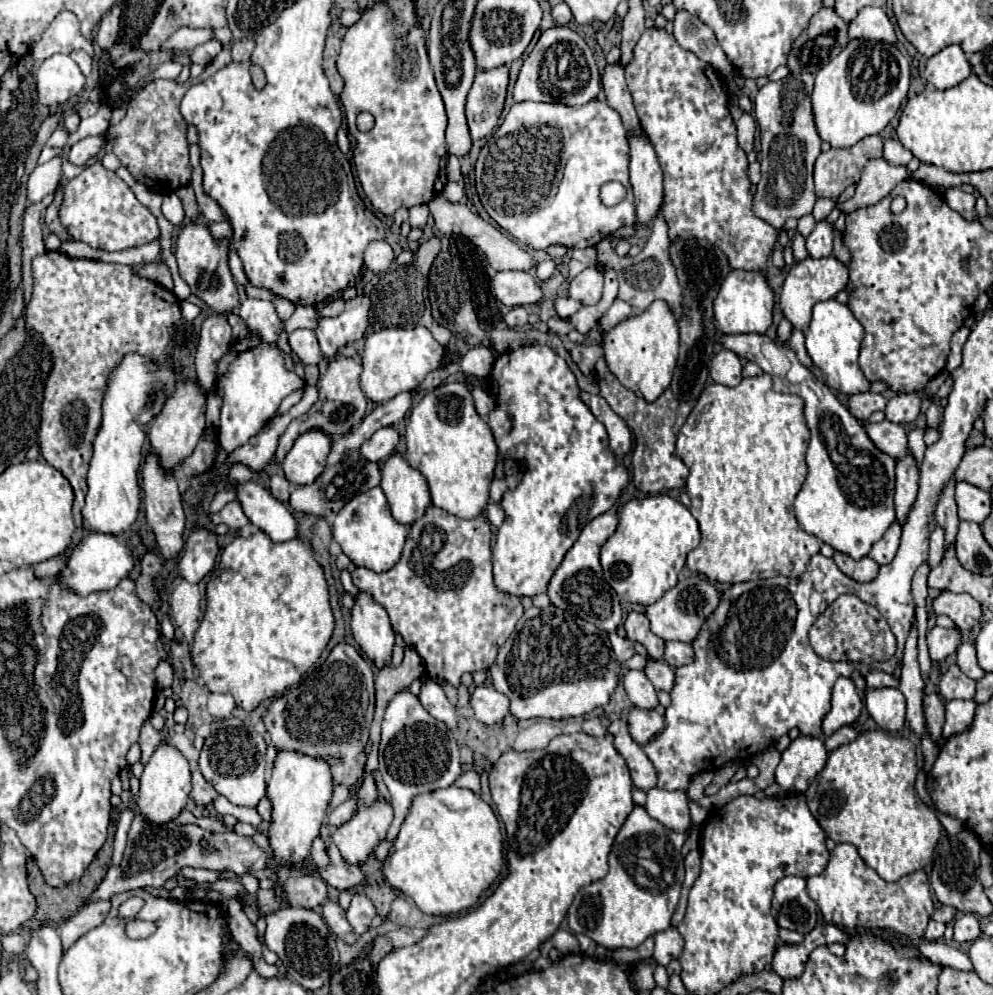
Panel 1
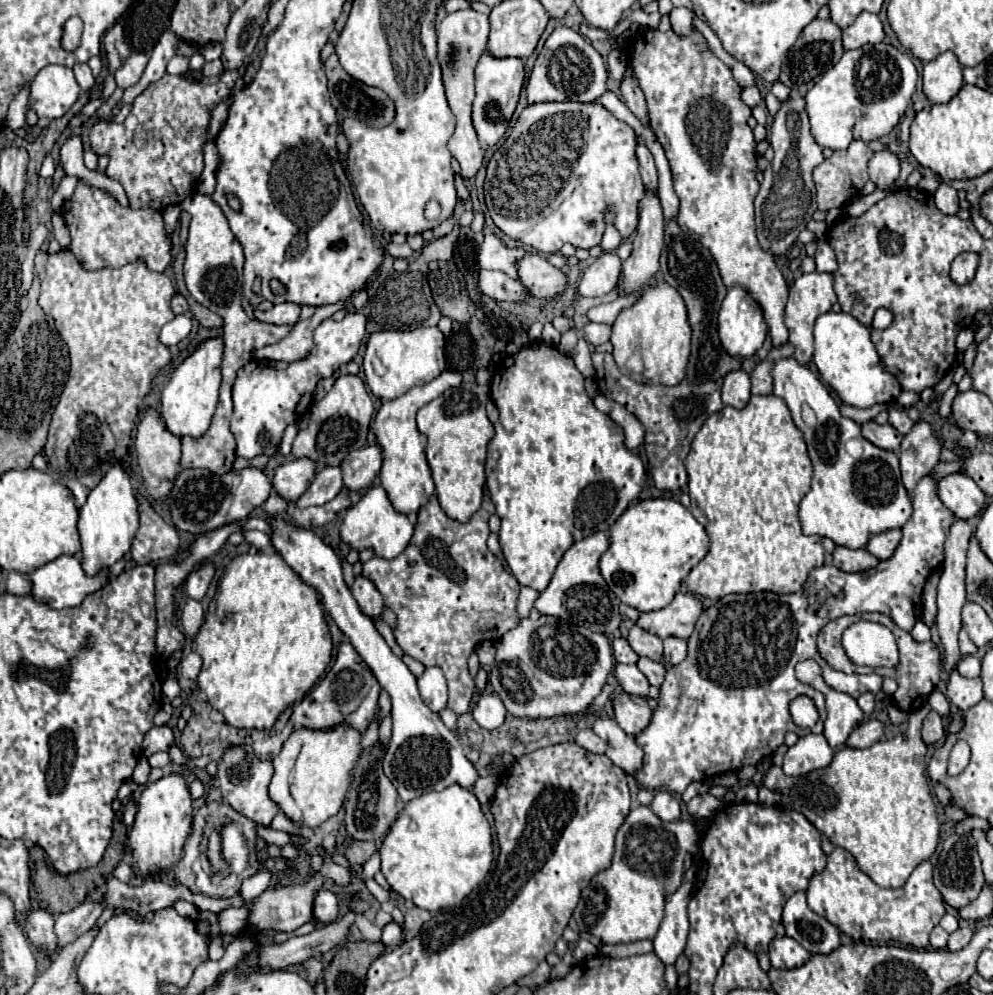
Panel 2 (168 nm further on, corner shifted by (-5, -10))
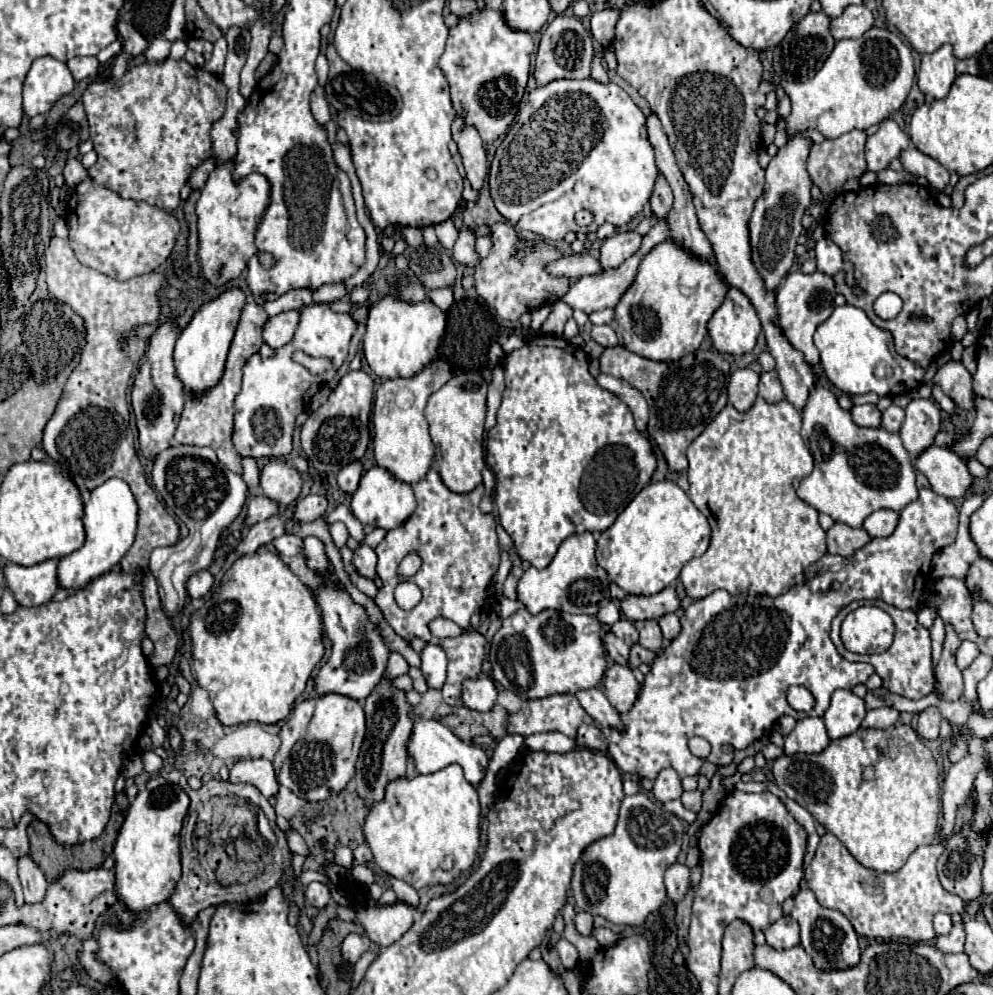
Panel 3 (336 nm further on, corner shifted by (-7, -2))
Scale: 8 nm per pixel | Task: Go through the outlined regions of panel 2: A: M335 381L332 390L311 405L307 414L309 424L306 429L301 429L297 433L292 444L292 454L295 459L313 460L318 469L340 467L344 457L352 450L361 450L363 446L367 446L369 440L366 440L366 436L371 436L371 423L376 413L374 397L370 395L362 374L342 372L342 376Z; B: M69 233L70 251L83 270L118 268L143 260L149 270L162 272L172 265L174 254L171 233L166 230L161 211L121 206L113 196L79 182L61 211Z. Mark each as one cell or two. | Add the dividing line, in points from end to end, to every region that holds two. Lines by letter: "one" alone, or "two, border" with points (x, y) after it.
A: one
B: one

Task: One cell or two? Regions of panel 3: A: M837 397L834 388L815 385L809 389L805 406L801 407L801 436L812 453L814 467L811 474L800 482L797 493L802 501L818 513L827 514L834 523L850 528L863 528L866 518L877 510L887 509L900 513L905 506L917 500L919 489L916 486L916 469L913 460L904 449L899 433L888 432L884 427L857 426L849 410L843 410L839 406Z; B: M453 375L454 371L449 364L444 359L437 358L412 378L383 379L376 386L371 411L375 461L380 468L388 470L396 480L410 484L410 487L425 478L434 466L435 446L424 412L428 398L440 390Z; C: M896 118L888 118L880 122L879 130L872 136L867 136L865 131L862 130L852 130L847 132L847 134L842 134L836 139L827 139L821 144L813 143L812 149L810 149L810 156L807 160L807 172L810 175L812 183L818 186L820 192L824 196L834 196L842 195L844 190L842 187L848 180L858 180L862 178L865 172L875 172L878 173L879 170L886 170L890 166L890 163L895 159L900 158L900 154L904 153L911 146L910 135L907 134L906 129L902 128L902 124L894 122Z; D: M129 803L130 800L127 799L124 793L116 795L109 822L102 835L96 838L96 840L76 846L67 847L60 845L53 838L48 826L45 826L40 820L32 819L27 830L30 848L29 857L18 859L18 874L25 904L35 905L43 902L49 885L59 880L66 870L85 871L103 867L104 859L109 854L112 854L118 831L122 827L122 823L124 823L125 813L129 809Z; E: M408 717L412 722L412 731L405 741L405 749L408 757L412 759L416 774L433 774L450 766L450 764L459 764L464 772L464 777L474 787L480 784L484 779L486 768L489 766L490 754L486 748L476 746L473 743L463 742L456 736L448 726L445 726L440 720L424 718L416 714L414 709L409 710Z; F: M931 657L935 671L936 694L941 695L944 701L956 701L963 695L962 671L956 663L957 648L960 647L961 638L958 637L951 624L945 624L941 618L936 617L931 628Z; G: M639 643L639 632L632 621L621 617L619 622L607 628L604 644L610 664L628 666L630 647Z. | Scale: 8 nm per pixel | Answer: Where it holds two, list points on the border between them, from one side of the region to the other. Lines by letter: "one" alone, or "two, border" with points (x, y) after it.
A: one
B: one
C: two, border (868, 136), (865, 141), (864, 154), (869, 170)
D: two, border (29, 857), (40, 870), (50, 883)
E: one
F: two, border (945, 624), (942, 650), (934, 668)
G: two, border (607, 630), (610, 630), (630, 646)

